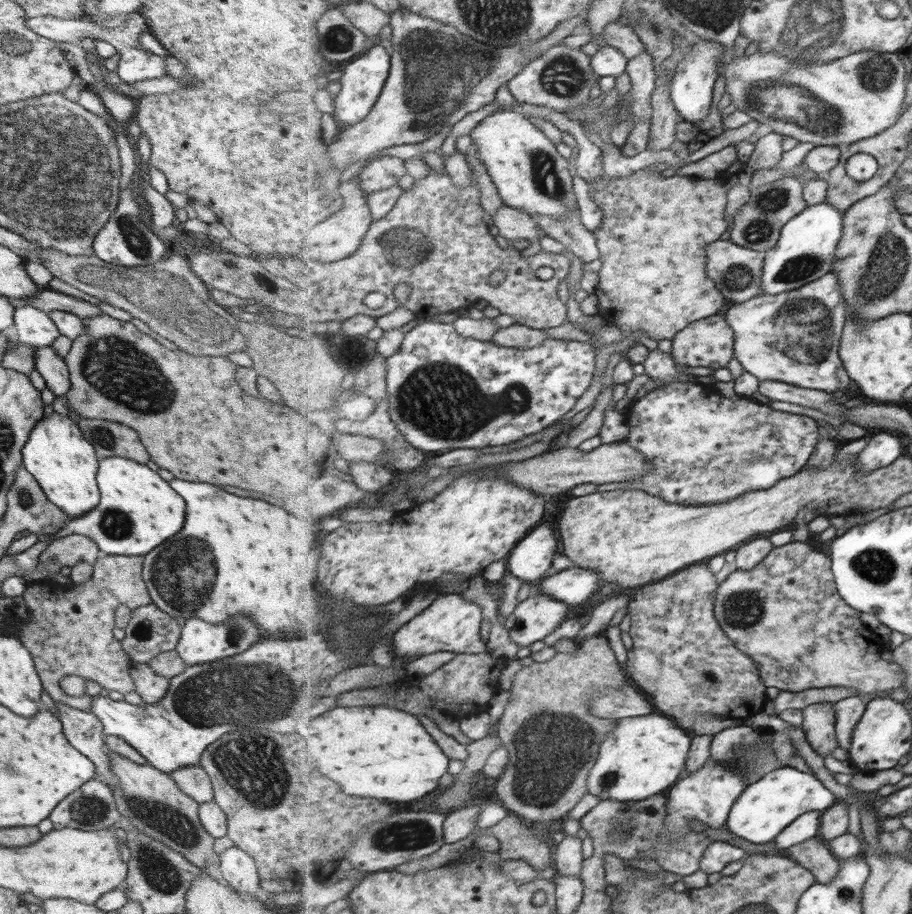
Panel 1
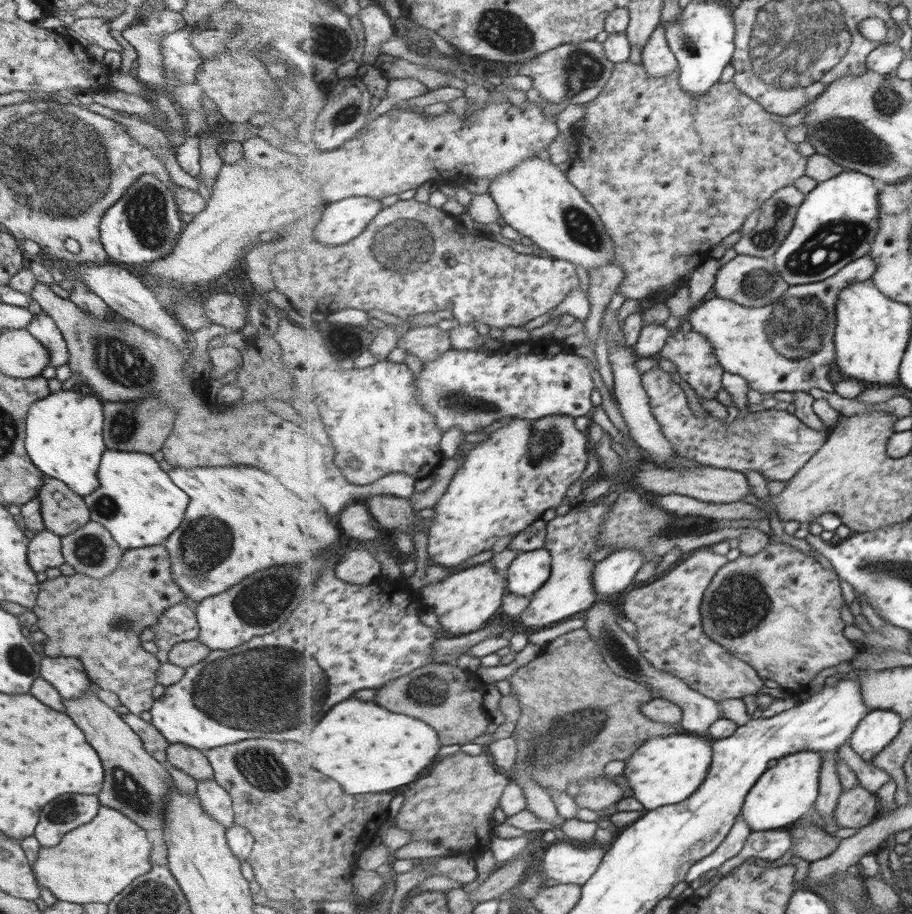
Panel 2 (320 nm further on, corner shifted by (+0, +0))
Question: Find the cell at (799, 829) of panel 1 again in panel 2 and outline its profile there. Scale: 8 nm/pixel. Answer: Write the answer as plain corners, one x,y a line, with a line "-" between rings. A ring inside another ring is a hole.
788,828
753,832
743,851
732,860
725,862
720,872
727,876
733,869
737,869
752,857
765,863
781,863
791,854
792,836

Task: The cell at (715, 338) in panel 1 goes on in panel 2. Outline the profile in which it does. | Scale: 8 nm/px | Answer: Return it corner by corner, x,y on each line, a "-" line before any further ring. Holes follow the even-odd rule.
679,330
667,340
667,344
659,356
675,364
680,377
695,390
697,396
714,399
718,397
719,391
723,388
722,381
726,371
715,355
713,345
705,339
705,336
695,333
693,330
689,332

